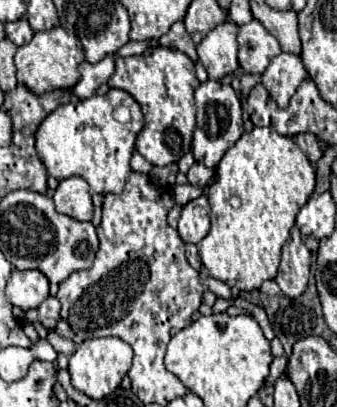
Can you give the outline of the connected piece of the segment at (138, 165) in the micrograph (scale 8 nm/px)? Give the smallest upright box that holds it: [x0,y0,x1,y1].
[130,152,152,174]

